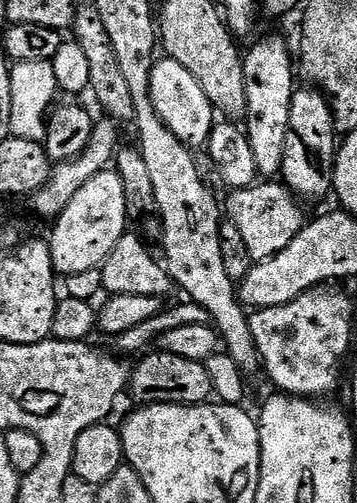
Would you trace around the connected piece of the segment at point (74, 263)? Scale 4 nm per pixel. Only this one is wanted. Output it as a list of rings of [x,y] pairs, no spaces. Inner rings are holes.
[[[104,171],[89,179],[89,183],[69,199],[62,215],[54,218],[55,230],[49,236],[49,244],[51,267],[56,274],[70,275],[100,268],[113,247],[128,232],[127,189],[122,179],[111,172]]]

